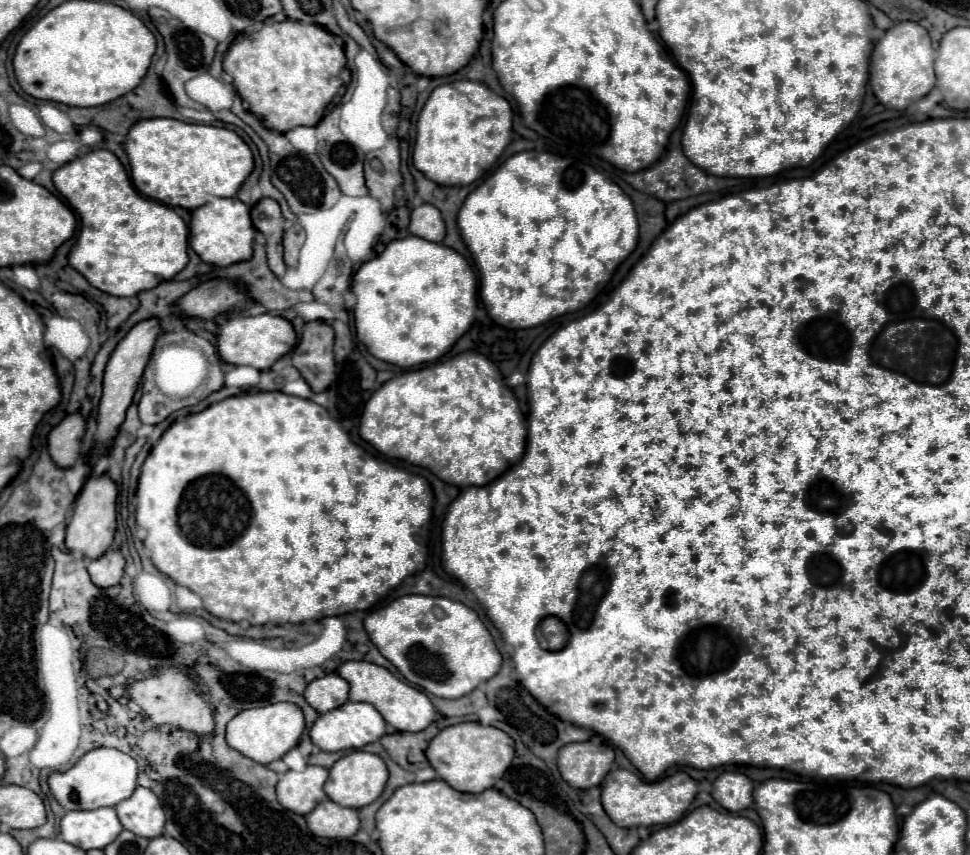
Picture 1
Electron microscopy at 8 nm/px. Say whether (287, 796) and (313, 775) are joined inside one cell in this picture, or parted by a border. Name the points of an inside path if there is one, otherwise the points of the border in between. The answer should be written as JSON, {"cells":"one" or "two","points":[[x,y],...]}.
{"cells":"one","points":[[290,798]]}

